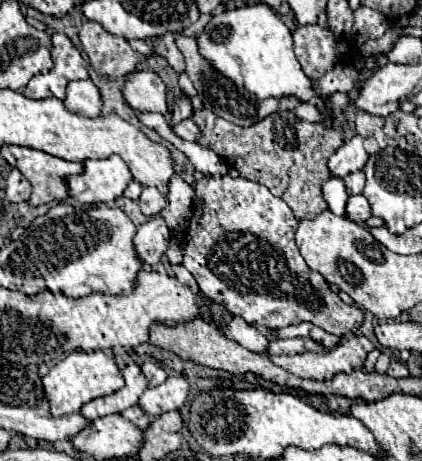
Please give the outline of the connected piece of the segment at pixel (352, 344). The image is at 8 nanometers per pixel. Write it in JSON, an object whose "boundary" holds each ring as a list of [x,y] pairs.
{"boundary":[[[353,336],[343,340],[329,354],[307,352],[301,356],[269,356],[269,360],[277,366],[287,368],[295,376],[327,380],[337,372],[351,372],[355,368],[361,368],[371,350],[373,344],[365,336]]]}

